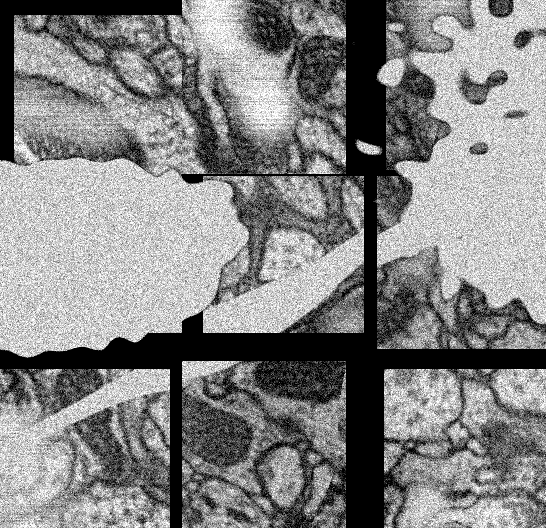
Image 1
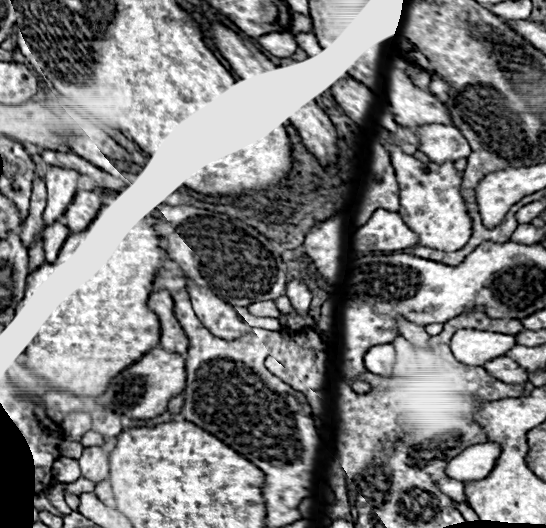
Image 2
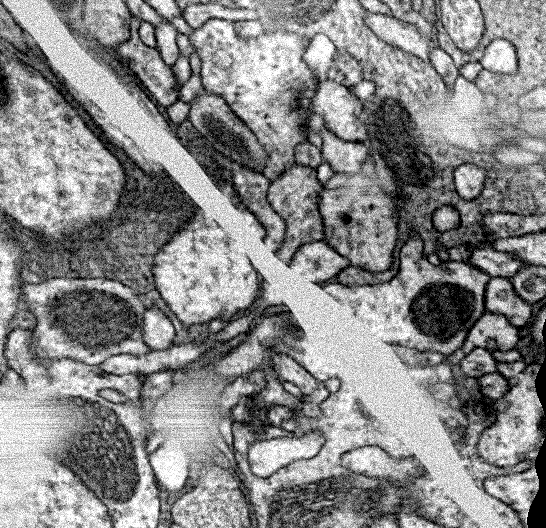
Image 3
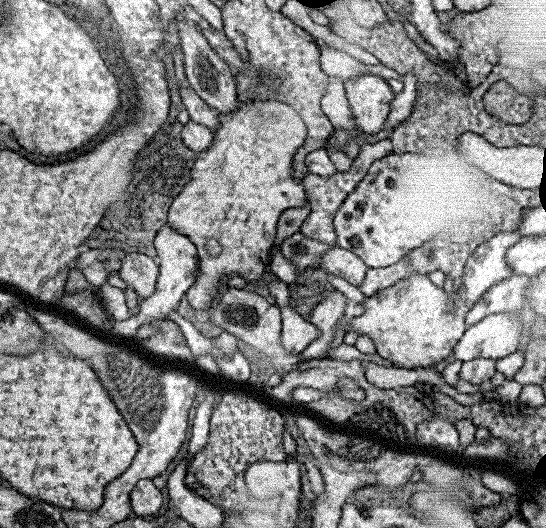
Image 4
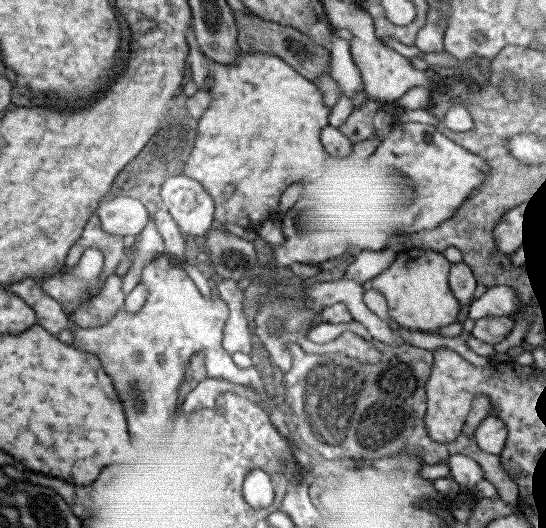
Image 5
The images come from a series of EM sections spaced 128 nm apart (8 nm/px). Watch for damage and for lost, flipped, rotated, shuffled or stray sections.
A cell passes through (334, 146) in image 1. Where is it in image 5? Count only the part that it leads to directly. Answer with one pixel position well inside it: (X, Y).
(387, 76)

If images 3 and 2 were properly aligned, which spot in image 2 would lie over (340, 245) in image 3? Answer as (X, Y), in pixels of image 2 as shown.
(421, 220)

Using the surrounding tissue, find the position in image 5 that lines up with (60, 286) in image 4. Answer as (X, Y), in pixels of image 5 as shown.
(71, 242)

